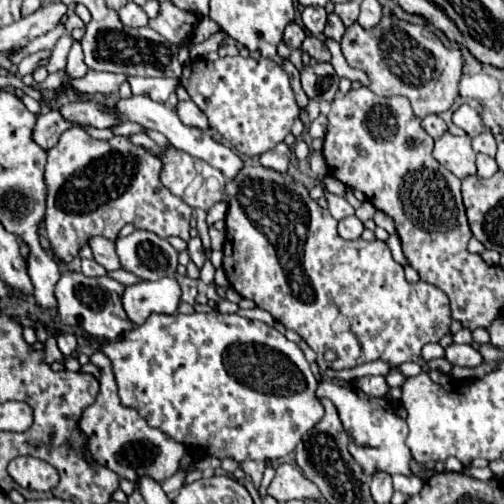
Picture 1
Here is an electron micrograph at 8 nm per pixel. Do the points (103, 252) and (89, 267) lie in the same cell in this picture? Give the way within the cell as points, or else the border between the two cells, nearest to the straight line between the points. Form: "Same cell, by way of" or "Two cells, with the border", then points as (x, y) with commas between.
Two cells, with the border (94, 259), (96, 262), (98, 262), (98, 264), (101, 264), (107, 270), (107, 273)

